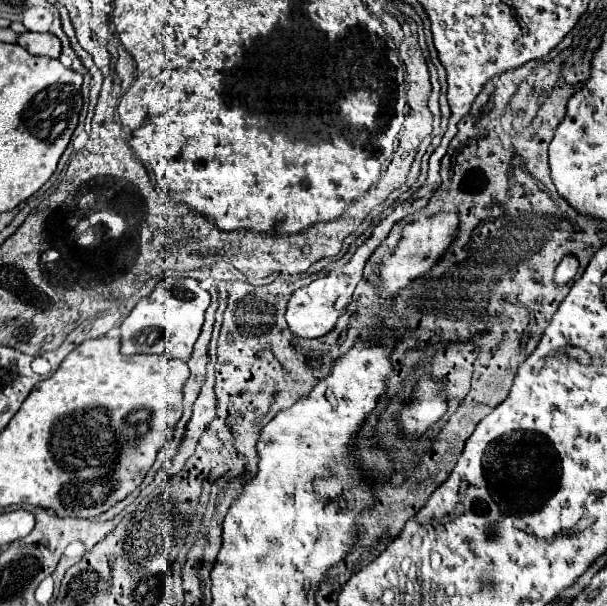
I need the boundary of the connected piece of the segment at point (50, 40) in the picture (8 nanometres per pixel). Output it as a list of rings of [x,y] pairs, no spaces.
[[[25,32],[17,40],[19,46],[23,46],[27,52],[37,54],[37,56],[49,56],[49,58],[59,58],[61,54],[61,42],[53,34],[35,34],[35,32]]]

